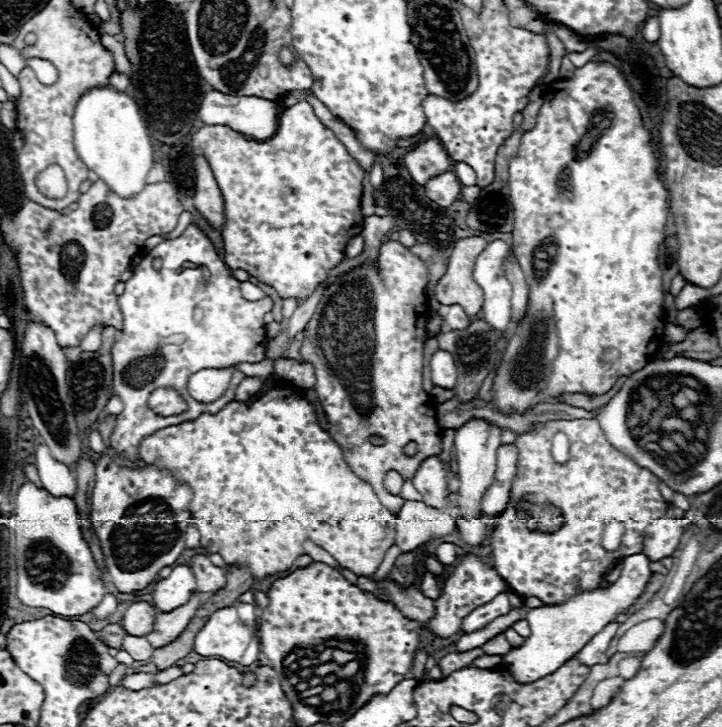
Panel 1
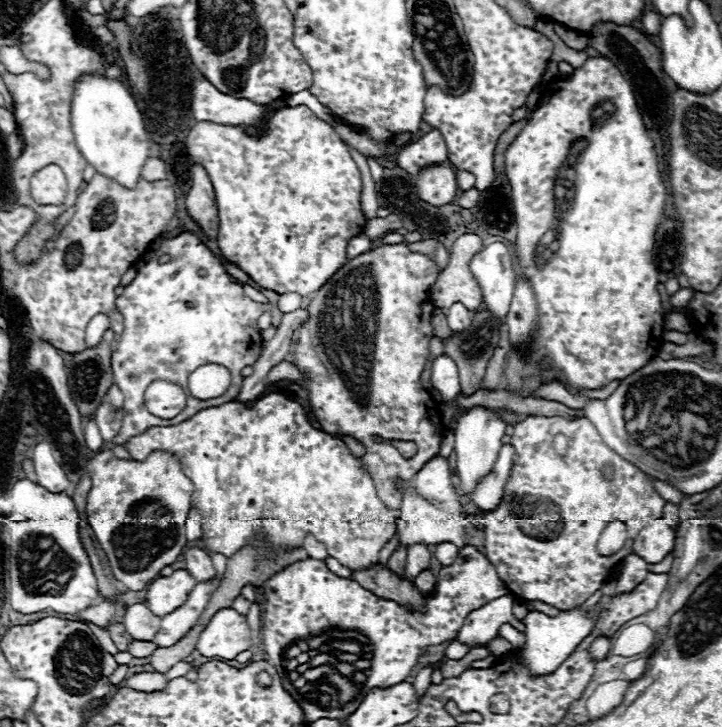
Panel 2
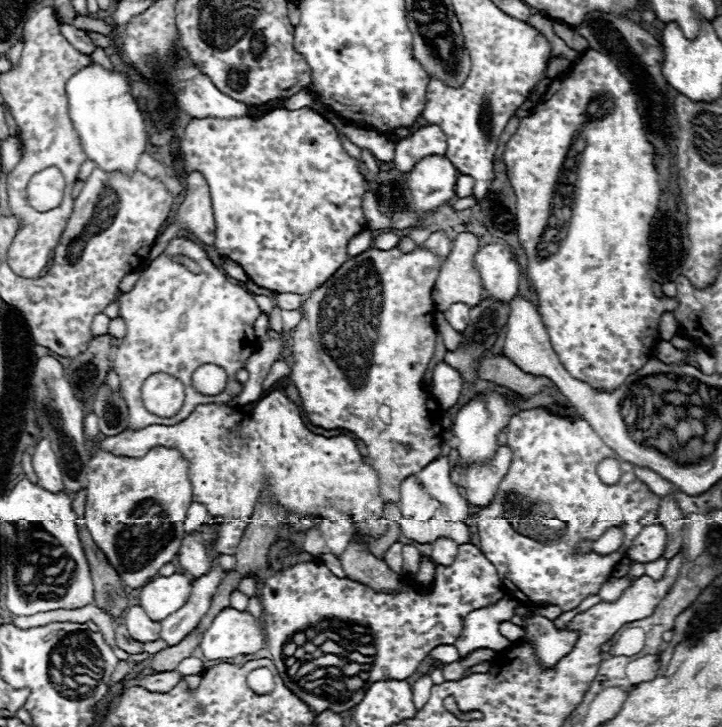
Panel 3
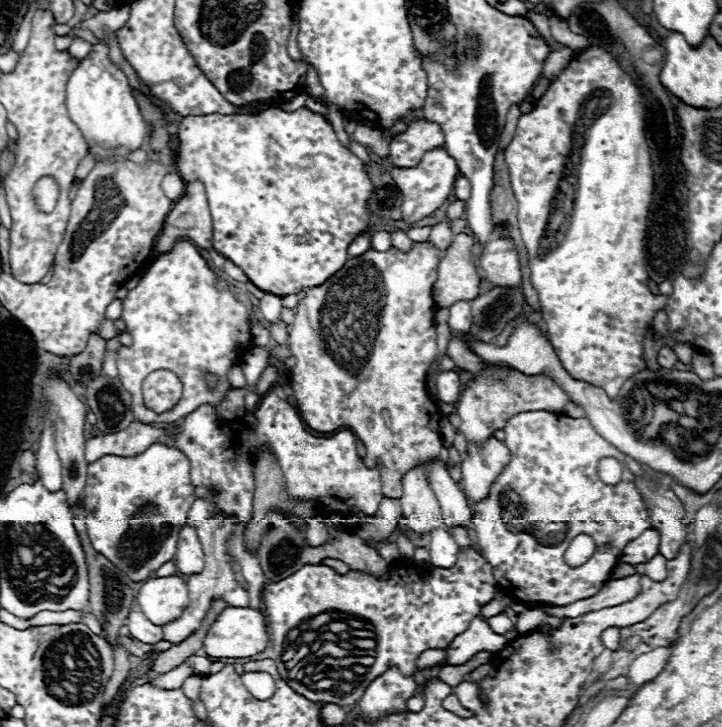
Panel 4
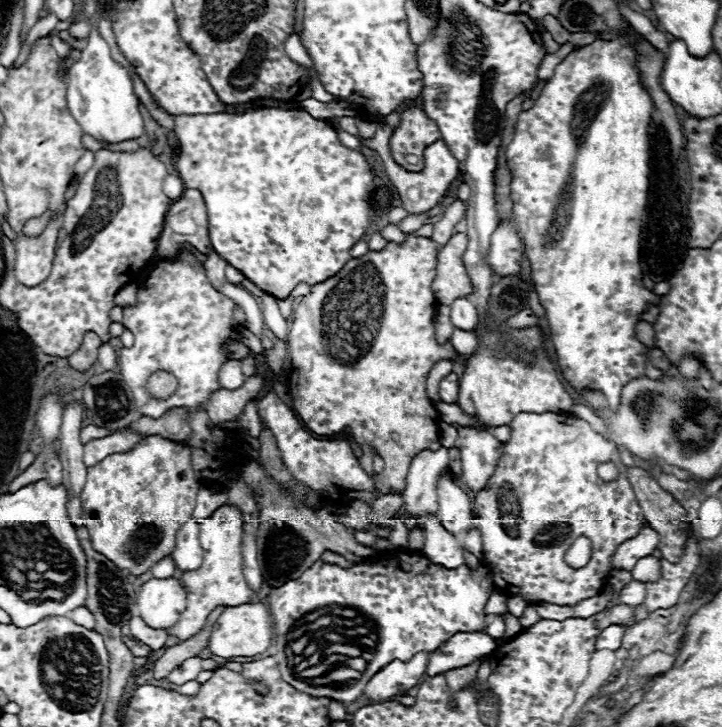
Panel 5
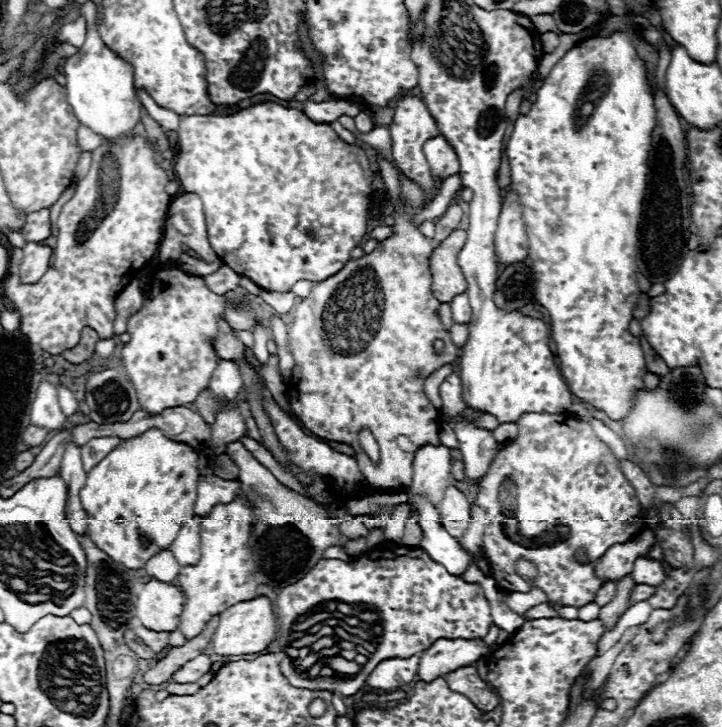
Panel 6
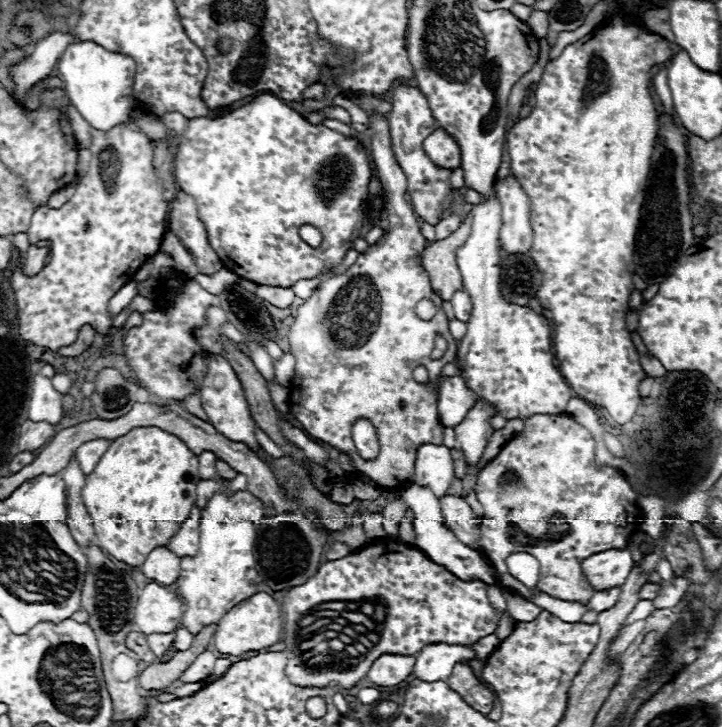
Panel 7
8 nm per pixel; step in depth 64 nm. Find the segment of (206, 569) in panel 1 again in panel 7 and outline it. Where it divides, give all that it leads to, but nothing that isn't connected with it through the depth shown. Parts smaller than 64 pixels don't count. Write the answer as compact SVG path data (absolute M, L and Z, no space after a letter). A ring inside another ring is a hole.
M194 506L190 518L182 522L178 534L168 542L168 550L172 550L178 558L196 556L198 552L198 526L200 526L200 510Z

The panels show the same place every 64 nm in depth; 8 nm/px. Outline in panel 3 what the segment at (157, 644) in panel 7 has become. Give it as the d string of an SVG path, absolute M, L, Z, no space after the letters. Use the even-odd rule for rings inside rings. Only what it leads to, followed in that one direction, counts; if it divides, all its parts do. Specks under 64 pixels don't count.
M130 606L126 610L124 624L130 632L130 638L138 642L154 642L160 638L160 622L150 620L142 606Z

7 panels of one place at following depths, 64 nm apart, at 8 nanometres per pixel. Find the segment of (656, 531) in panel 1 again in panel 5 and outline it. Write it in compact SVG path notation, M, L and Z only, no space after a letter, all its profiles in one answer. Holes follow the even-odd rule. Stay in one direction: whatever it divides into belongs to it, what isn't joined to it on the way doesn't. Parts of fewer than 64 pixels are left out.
M640 530L640 534L632 540L626 540L612 558L612 568L632 570L640 558L652 556L658 546L658 532L656 530Z

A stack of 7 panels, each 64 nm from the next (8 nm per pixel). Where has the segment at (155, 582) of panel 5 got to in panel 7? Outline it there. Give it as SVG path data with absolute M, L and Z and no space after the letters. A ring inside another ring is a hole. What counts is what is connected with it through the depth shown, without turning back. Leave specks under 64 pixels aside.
M150 582L142 588L134 622L142 634L168 634L180 626L182 618L182 598L178 592L162 586L158 582Z

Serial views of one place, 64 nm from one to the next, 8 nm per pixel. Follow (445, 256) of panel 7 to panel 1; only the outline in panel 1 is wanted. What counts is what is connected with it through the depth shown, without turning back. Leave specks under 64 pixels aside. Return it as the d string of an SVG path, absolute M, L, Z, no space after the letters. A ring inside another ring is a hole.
M478 236L462 238L456 242L448 260L448 270L436 286L436 298L440 304L460 304L468 316L478 316L484 294L472 272L476 258L486 250L486 246L488 242Z

